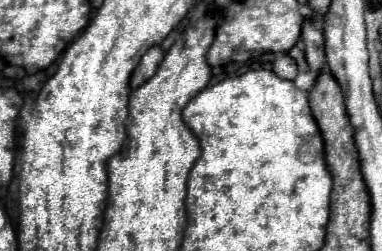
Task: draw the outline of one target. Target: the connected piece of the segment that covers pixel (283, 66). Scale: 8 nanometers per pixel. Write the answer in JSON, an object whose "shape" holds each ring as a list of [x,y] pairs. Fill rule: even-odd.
{"shape":[[[280,54],[274,62],[274,72],[284,78],[284,80],[294,80],[298,70],[296,70],[296,62],[288,56],[288,54]]]}

